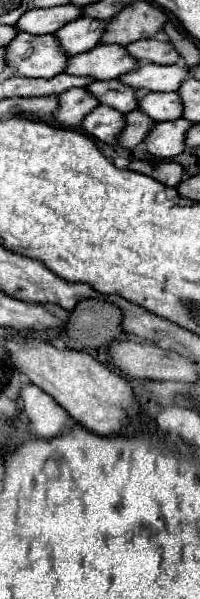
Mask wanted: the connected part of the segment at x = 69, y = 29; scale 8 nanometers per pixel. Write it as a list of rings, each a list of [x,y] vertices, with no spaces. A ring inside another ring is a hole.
[[[79,17],[55,31],[55,39],[59,41],[63,53],[71,57],[99,45],[99,31],[103,31],[103,21]]]

